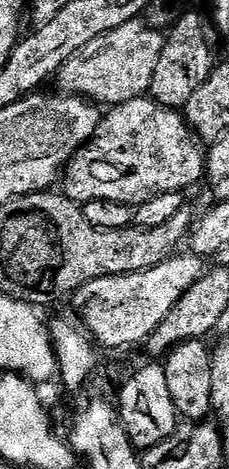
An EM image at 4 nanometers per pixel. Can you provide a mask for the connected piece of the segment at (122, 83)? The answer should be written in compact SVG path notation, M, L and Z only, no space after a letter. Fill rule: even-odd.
M138 18L95 38L95 42L87 42L80 54L72 56L57 71L55 84L62 93L80 96L98 106L112 106L131 102L135 98L145 96L151 86L151 74L155 74L155 65L159 63L159 54L163 54L165 36L156 28L149 27L144 19Z

